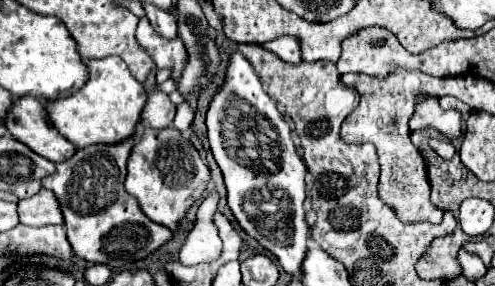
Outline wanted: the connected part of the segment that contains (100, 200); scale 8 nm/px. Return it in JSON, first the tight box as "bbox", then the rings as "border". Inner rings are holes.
{"bbox":[42,136,172,268],"border":[[[130,136],[118,144],[78,148],[72,158],[56,164],[54,174],[42,178],[42,188],[50,188],[60,202],[72,252],[90,264],[120,268],[148,256],[172,238],[172,232],[144,216],[136,198],[124,190],[126,160],[134,140],[136,136]]]}

